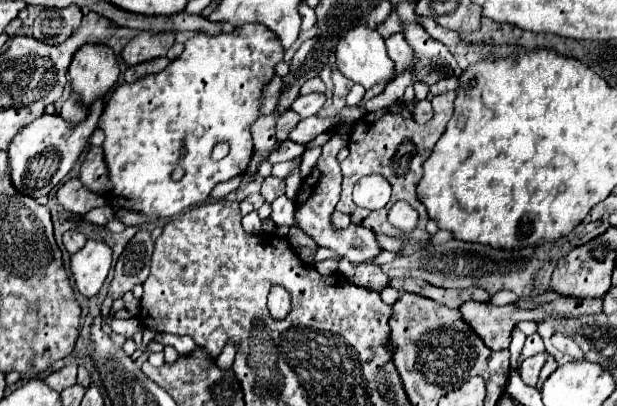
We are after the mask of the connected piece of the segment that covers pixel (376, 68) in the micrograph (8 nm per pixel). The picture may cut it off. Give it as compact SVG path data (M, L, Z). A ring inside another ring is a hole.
M366 26L346 32L336 46L336 64L340 72L352 82L370 90L376 84L390 84L396 76L394 62L388 58L384 38ZM382 56L382 58L372 58Z

